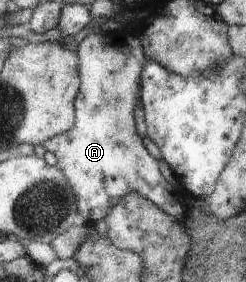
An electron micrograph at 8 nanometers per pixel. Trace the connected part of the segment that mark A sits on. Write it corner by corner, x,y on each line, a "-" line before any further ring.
93,33
87,35
74,49
79,56
79,79
81,80
80,94
76,99
76,124
70,131
41,145
56,157
57,166
61,168
69,186
75,192
77,210
88,223
94,225
109,214
114,207
111,202
118,203
131,195
138,194
165,214
181,221
182,204
170,202
172,186
164,180
158,162
148,154
148,150
142,144
142,138
134,128
136,98
141,94
141,72
147,62
138,36
124,34
124,38
118,38
112,33
110,35

